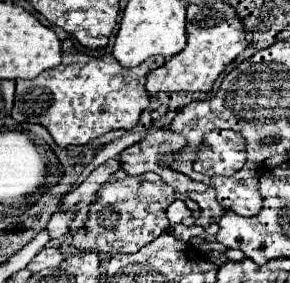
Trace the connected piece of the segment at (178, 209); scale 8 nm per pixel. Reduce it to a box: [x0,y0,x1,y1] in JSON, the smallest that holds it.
[167,200,191,224]

